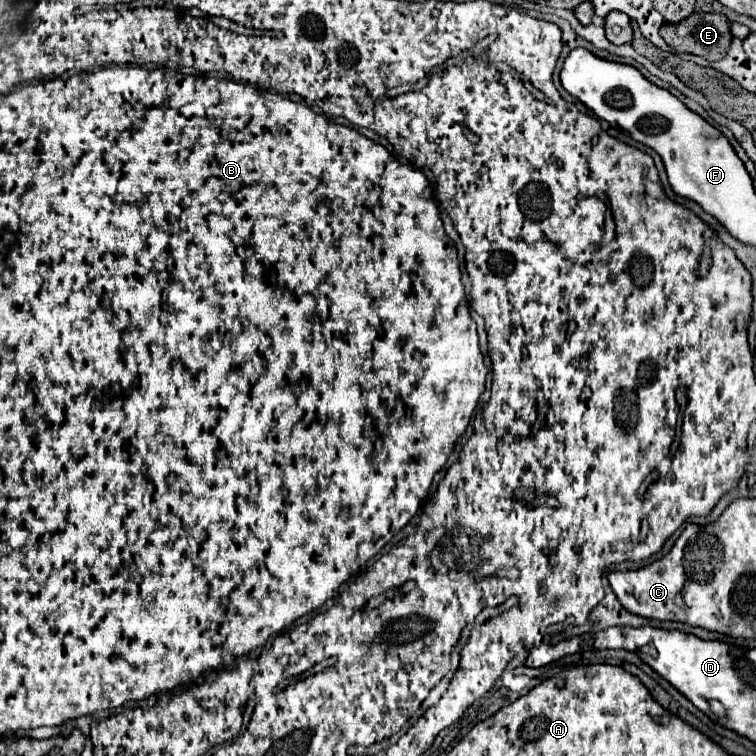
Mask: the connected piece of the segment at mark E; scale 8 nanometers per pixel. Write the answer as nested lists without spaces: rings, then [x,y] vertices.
[[[693,12],[679,24],[663,24],[661,36],[673,50],[697,54],[705,60],[721,60],[733,38],[727,18],[719,12]]]

